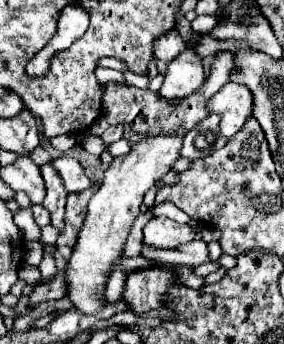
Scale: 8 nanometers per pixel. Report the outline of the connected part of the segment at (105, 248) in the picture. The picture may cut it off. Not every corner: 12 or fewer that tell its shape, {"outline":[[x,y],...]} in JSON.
{"outline":[[183,136],[141,138],[89,200],[65,268],[79,312],[103,308],[143,194]]}

